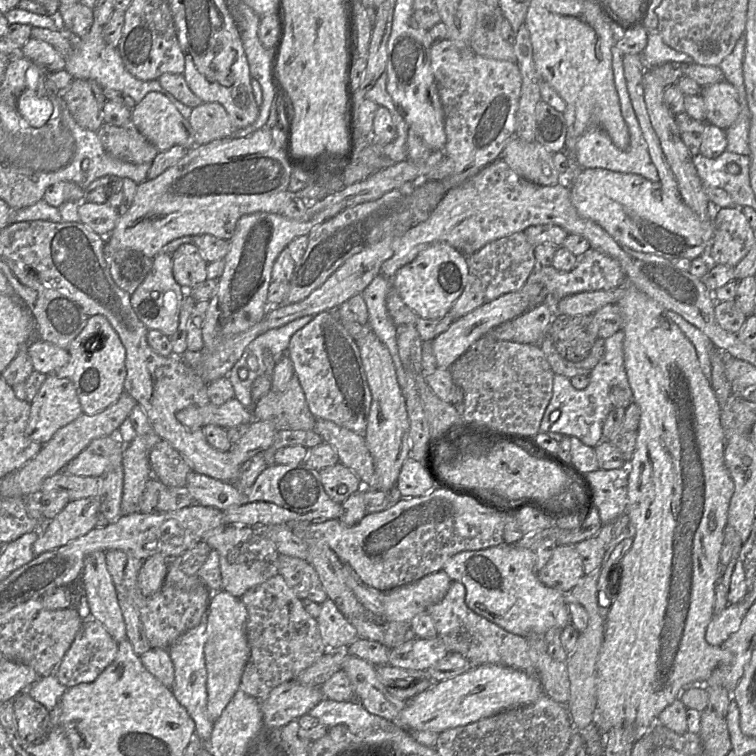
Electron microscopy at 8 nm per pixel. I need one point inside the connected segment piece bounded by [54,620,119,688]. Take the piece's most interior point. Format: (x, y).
(93, 649)

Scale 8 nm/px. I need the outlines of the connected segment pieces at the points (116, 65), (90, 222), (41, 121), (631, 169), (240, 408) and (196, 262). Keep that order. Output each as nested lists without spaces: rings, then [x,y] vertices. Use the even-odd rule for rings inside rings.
[[[96,24],[89,33],[82,38],[72,34],[72,54],[66,59],[65,71],[73,76],[74,79],[95,80],[103,89],[113,89],[124,92],[131,96],[137,104],[150,92],[159,92],[166,96],[176,107],[179,113],[187,120],[191,115],[192,109],[174,98],[159,83],[158,79],[142,81],[134,77],[125,68],[117,47],[108,45],[102,34],[103,26]]]
[[[83,201],[78,207],[80,221],[102,237],[109,236],[113,231],[121,212],[107,203]]]
[[[40,69],[37,73],[28,74],[26,80],[29,86],[19,95],[16,101],[17,109],[20,115],[32,127],[41,127],[48,121],[53,105],[47,96],[38,95],[34,89],[34,83],[39,82],[38,77],[41,73]]]
[[[629,93],[620,96],[619,103],[622,117],[629,130],[629,146],[625,150],[618,149],[603,129],[598,126],[590,126],[576,143],[573,157],[574,161],[582,169],[603,168],[624,174],[637,174],[652,182],[659,182],[658,171],[651,160],[646,140],[643,137],[639,122],[632,107]]]
[[[236,398],[220,405],[210,402],[203,406],[188,406],[178,411],[176,418],[190,431],[202,429],[207,425],[218,425],[228,429],[248,425],[255,419],[253,410],[242,405]]]
[[[194,243],[179,246],[172,254],[174,279],[184,289],[190,289],[207,280],[208,262]]]

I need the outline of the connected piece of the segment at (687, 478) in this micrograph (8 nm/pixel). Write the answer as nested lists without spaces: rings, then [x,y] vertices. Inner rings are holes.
[[[630,285],[627,289],[625,295],[616,303],[619,306],[621,315],[622,315],[622,328],[621,331],[624,333],[624,340],[623,340],[623,355],[624,355],[624,367],[628,379],[628,383],[633,395],[633,402],[637,404],[640,408],[640,420],[638,426],[638,434],[636,439],[636,446],[633,456],[628,464],[628,486],[627,486],[627,503],[625,508],[625,513],[628,515],[630,520],[630,525],[628,527],[628,531],[630,531],[630,537],[633,538],[632,545],[629,550],[623,555],[620,560],[620,581],[619,585],[616,588],[613,588],[613,600],[610,604],[609,610],[607,612],[605,622],[604,622],[604,638],[603,643],[598,655],[597,663],[596,663],[596,716],[594,719],[594,724],[597,729],[600,731],[602,736],[605,736],[613,727],[616,726],[633,726],[638,730],[644,731],[649,730],[658,722],[659,714],[668,706],[670,705],[675,699],[679,698],[680,694],[689,686],[691,685],[698,685],[701,682],[704,682],[706,678],[708,678],[711,673],[716,669],[719,665],[729,665],[730,662],[733,660],[733,654],[726,648],[722,646],[712,646],[708,644],[705,640],[705,632],[706,628],[713,616],[713,608],[714,608],[714,601],[715,601],[715,584],[716,581],[722,572],[722,567],[720,565],[720,551],[723,542],[723,535],[724,530],[727,526],[727,518],[728,518],[728,508],[731,497],[734,492],[734,483],[730,477],[730,474],[726,468],[725,461],[724,461],[724,450],[726,446],[726,439],[724,436],[724,432],[720,423],[720,405],[717,401],[715,393],[712,389],[710,381],[705,377],[703,374],[701,367],[699,365],[699,361],[697,358],[697,354],[695,351],[694,346],[688,340],[688,338],[684,335],[681,329],[667,316],[667,311],[655,300],[648,297],[645,293],[638,290],[637,288]]]

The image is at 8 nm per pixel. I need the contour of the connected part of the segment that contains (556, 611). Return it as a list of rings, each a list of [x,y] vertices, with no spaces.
[[[500,544],[497,546],[491,546],[484,549],[479,550],[470,550],[470,551],[462,551],[453,556],[451,556],[442,568],[447,575],[451,578],[452,581],[459,581],[465,587],[465,601],[467,606],[479,614],[484,618],[488,619],[489,621],[497,624],[498,626],[502,627],[506,631],[523,636],[528,637],[528,635],[545,635],[547,631],[550,629],[562,629],[570,622],[570,616],[567,607],[567,596],[566,594],[548,587],[544,585],[537,577],[536,568],[535,568],[535,553],[534,550],[526,549],[524,547],[520,547],[516,544]]]

